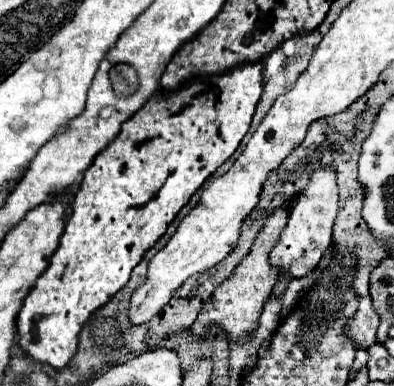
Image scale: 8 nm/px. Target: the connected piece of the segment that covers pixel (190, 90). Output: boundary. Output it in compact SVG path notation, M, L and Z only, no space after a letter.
M244 64L228 74L200 76L176 92L158 92L148 104L142 106L140 112L124 122L114 142L108 144L108 148L104 148L94 164L86 170L74 196L72 214L66 220L60 244L50 256L48 268L38 276L18 312L18 346L28 358L50 364L54 370L68 366L78 350L78 334L90 316L102 308L112 294L122 290L134 266L160 240L168 224L176 218L182 206L188 204L190 196L234 154L250 128L260 94L262 64Z

